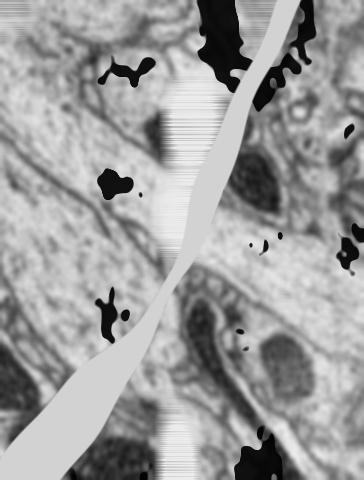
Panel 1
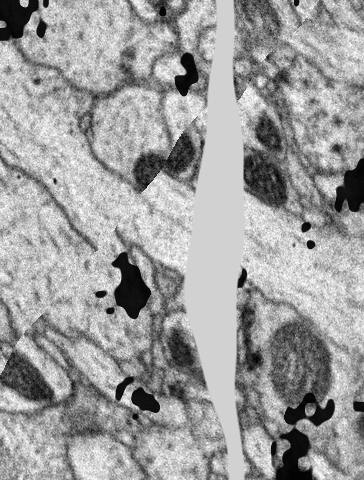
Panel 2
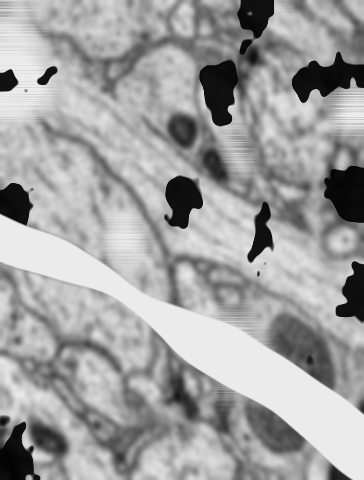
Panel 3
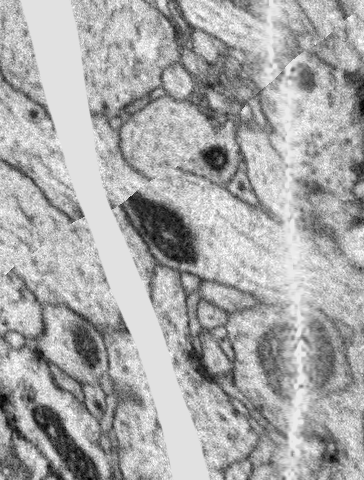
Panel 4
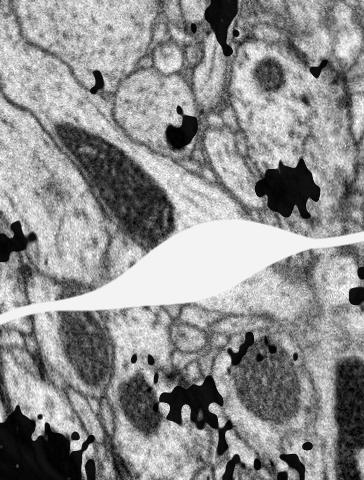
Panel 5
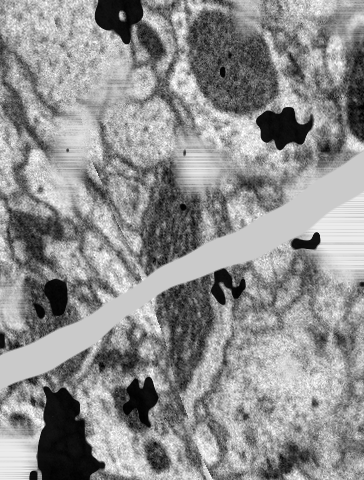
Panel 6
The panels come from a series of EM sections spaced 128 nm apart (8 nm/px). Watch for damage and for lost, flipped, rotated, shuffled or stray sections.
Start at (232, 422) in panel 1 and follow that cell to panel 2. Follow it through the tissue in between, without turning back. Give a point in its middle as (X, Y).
(257, 442)

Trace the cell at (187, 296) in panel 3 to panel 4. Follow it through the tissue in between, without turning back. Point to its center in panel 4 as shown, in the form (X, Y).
(217, 363)

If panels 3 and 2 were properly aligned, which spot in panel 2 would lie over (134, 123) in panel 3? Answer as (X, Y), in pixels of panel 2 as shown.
(78, 150)

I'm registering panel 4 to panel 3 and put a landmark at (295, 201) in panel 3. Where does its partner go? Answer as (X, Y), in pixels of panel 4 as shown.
(317, 197)

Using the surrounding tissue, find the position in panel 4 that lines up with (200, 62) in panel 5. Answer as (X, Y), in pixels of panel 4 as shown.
(214, 102)

